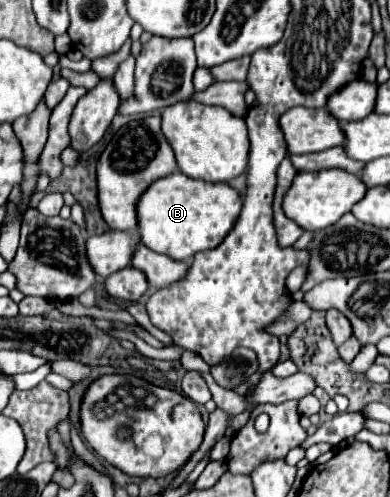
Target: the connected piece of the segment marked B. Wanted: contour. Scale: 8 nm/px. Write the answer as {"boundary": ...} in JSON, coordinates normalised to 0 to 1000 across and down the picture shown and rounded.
{"boundary":[[[462,344],[400,360],[349,404],[349,441],[364,493],[431,513],[451,525],[482,525],[508,505],[549,501],[569,489],[621,421],[615,388],[585,368],[533,368],[487,360]]]}

